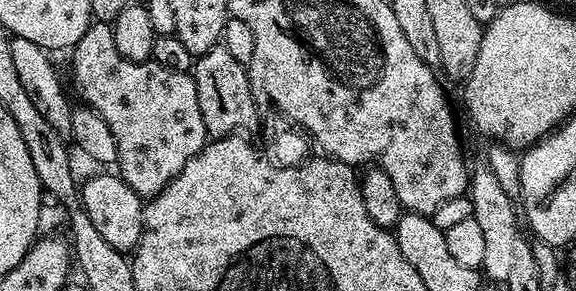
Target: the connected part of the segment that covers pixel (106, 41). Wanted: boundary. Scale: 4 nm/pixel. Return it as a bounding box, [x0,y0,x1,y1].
[70,21,209,197]

